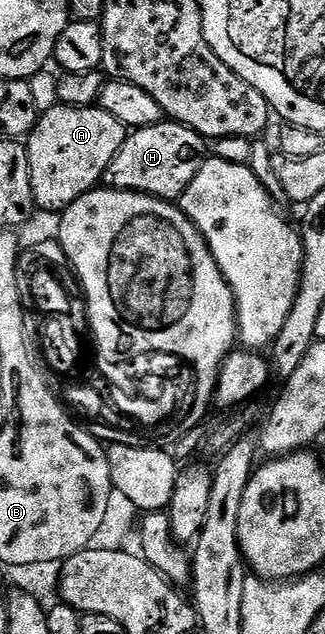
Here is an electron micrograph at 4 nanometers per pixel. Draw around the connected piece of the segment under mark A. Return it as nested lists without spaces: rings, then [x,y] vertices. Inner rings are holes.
[[[56,105],[42,112],[31,134],[25,139],[36,208],[40,212],[62,213],[66,207],[73,205],[73,201],[77,201],[77,197],[87,191],[94,191],[113,157],[117,157],[128,134],[128,128],[117,121],[117,117],[109,117],[109,113],[97,105]]]

